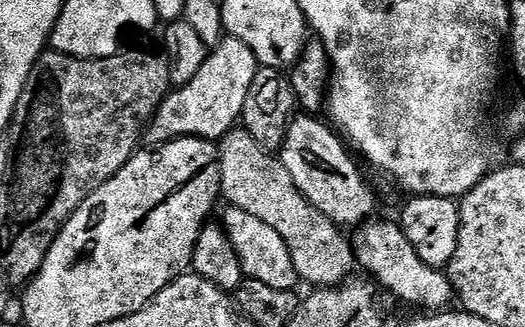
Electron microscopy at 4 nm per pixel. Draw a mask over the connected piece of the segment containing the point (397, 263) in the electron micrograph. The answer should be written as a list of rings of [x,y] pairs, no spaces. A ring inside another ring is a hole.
[[[372,219],[364,223],[353,236],[355,259],[367,272],[372,272],[374,279],[384,288],[387,287],[399,300],[419,308],[415,310],[443,310],[450,300],[456,299],[455,287],[451,285],[451,277],[446,271],[421,262],[417,250],[413,250],[413,242],[403,233],[398,223],[390,224],[387,220]]]

